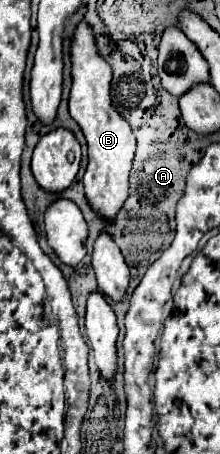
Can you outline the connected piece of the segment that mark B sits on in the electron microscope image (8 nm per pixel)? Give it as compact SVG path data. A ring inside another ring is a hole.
M80 23L72 41L72 91L70 91L70 115L82 127L88 141L88 169L84 173L84 191L92 209L112 219L128 197L128 173L132 167L136 139L130 125L116 113L110 101L110 65L96 53L92 29Z

